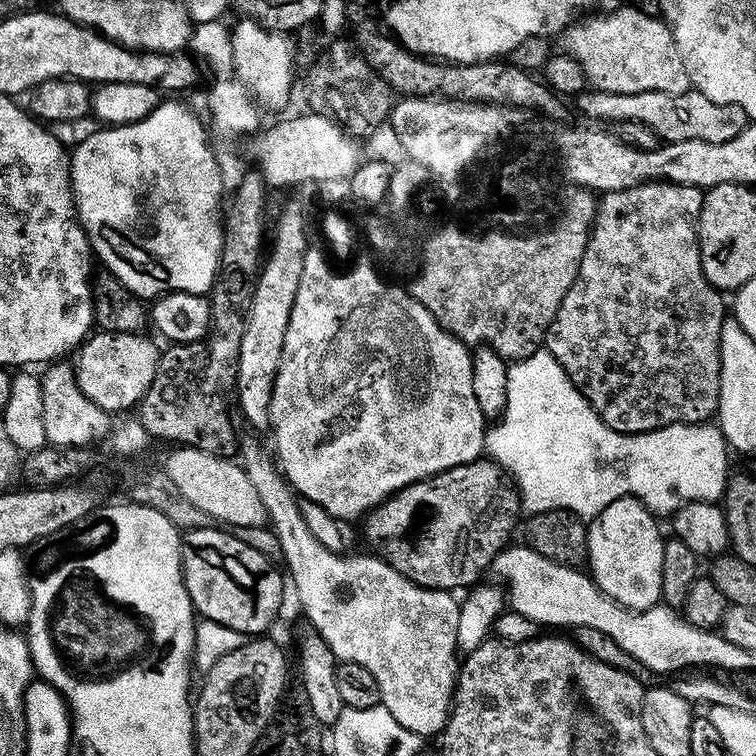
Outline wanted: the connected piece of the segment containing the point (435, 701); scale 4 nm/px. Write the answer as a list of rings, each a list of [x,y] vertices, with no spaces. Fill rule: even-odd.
[[[244,435],[239,437],[238,463],[240,467],[243,468],[246,478],[250,478],[250,483],[254,486],[254,490],[258,490],[258,498],[262,502],[267,519],[270,521],[271,527],[274,529],[276,537],[278,538],[278,542],[282,546],[282,554],[284,555],[282,564],[286,572],[286,567],[288,567],[289,573],[287,572],[287,575],[290,577],[290,580],[290,575],[292,575],[292,580],[296,583],[296,596],[300,599],[300,608],[304,611],[305,618],[308,619],[305,621],[307,621],[311,628],[318,630],[318,634],[324,639],[326,646],[330,646],[330,650],[336,655],[337,661],[345,664],[361,664],[362,666],[366,666],[366,670],[370,670],[370,674],[374,674],[374,678],[378,682],[378,690],[380,691],[380,704],[384,705],[386,710],[388,710],[406,730],[410,730],[423,738],[429,738],[429,736],[432,736],[432,738],[439,737],[446,726],[448,717],[452,715],[452,695],[456,693],[456,674],[458,671],[456,631],[458,630],[460,612],[460,604],[457,598],[455,600],[455,598],[452,597],[455,595],[453,595],[451,591],[423,588],[414,582],[410,582],[401,572],[391,568],[386,561],[381,560],[380,557],[375,554],[367,554],[368,556],[352,556],[352,554],[340,555],[326,550],[326,547],[322,546],[317,538],[314,538],[314,536],[310,534],[306,522],[303,521],[302,514],[299,513],[297,493],[294,491],[292,485],[285,480],[284,473],[278,467],[277,461],[273,459],[270,454],[269,456],[270,457],[268,457],[263,446],[260,445],[254,437]]]

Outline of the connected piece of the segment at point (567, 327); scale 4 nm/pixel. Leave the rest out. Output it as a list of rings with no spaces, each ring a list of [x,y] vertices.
[[[651,182],[633,186],[628,189],[618,189],[616,191],[605,191],[599,197],[596,206],[596,216],[593,218],[592,229],[588,238],[588,245],[582,254],[582,262],[578,266],[578,274],[574,278],[574,282],[570,286],[570,290],[566,290],[566,298],[562,298],[562,306],[558,306],[558,314],[554,314],[554,322],[550,322],[548,333],[544,336],[543,347],[558,362],[558,366],[562,366],[562,370],[566,370],[568,380],[583,394],[590,402],[590,406],[600,416],[600,421],[606,426],[610,426],[610,430],[618,430],[625,434],[634,432],[649,432],[650,430],[658,430],[665,428],[671,424],[702,424],[711,421],[717,415],[719,406],[719,335],[726,319],[724,313],[724,300],[720,289],[710,286],[710,282],[706,282],[706,276],[702,274],[702,262],[700,261],[700,211],[702,210],[702,202],[704,201],[704,192],[699,187],[688,184],[675,184],[667,182]]]

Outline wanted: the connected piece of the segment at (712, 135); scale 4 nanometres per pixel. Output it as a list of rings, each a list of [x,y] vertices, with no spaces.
[[[585,90],[575,97],[576,104],[580,107],[580,112],[584,116],[589,116],[592,120],[613,120],[613,125],[619,126],[622,122],[627,120],[637,120],[642,122],[646,126],[650,126],[650,130],[654,130],[654,134],[658,134],[661,141],[674,144],[678,142],[686,142],[687,139],[698,139],[705,142],[722,143],[728,142],[731,138],[736,138],[738,134],[748,127],[750,121],[748,115],[740,106],[730,106],[728,103],[719,104],[718,102],[710,102],[710,98],[706,98],[706,94],[697,92],[695,90],[689,90],[682,94],[670,94],[669,92],[639,92],[638,94],[614,94],[613,92],[602,92],[599,90]]]

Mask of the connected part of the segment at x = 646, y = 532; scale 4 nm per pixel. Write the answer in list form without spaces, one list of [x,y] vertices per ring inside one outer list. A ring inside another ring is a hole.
[[[627,495],[610,502],[610,506],[591,517],[587,525],[587,571],[608,597],[633,612],[655,608],[662,600],[660,591],[665,537],[660,536],[660,528],[656,523],[657,517],[643,500]]]

